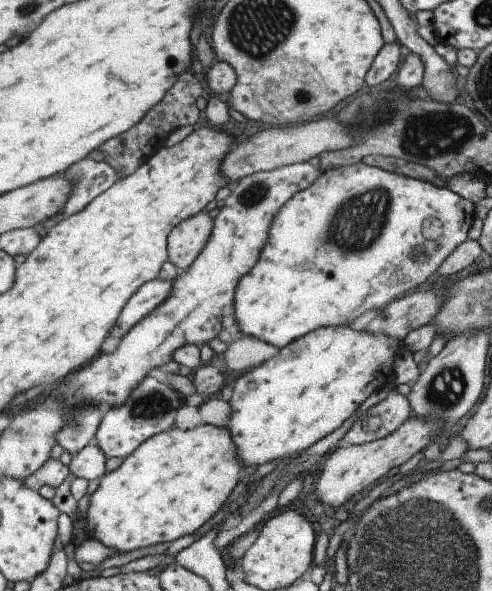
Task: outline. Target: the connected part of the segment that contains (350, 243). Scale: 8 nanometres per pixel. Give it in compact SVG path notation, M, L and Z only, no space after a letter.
M365 162L324 170L319 181L313 183L311 187L307 187L305 191L297 193L279 211L279 215L273 221L273 227L269 231L269 243L263 247L259 263L253 267L253 271L249 271L249 275L245 275L241 279L239 287L237 287L235 307L232 311L236 322L234 331L257 337L261 341L267 341L267 343L283 349L312 331L329 326L351 325L355 319L359 319L363 313L371 311L372 308L385 311L385 307L389 303L403 297L407 291L417 289L419 285L423 285L427 279L431 279L435 273L438 273L439 267L445 263L445 260L457 247L467 241L475 218L475 203L465 199L449 187L437 187L430 181L418 180L406 175L399 175L399 173L389 173L383 168L369 167L369 165L365 165Z

